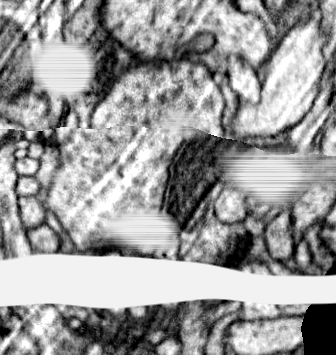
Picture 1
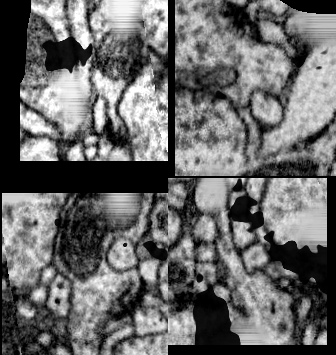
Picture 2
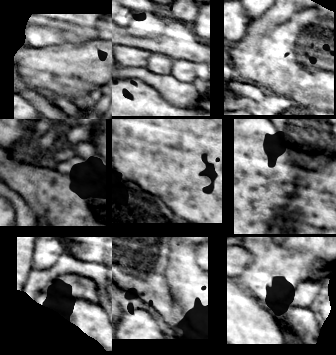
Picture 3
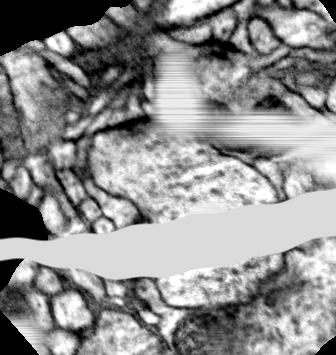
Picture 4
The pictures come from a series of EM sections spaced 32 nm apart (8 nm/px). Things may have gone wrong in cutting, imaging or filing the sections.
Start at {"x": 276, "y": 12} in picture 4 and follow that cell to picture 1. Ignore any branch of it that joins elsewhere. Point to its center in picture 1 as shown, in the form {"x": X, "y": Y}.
{"x": 311, "y": 206}

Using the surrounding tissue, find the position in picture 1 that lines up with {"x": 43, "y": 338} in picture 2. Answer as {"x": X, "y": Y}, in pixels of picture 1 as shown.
{"x": 153, "y": 336}

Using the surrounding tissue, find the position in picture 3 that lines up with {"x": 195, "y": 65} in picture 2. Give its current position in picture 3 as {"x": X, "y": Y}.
{"x": 307, "y": 218}

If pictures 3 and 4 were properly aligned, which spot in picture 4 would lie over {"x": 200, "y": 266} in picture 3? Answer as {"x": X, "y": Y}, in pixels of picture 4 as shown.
{"x": 307, "y": 174}

